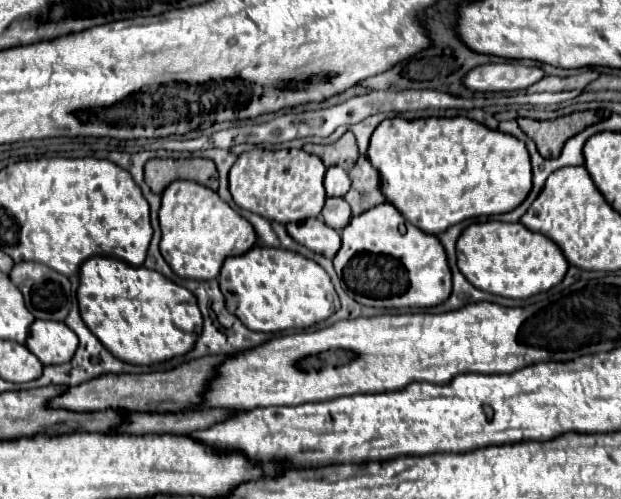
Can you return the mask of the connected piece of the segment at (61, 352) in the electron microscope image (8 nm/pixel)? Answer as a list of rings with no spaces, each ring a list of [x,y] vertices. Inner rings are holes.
[[[35,319],[27,337],[27,349],[43,365],[57,365],[73,359],[77,335],[63,321]]]

